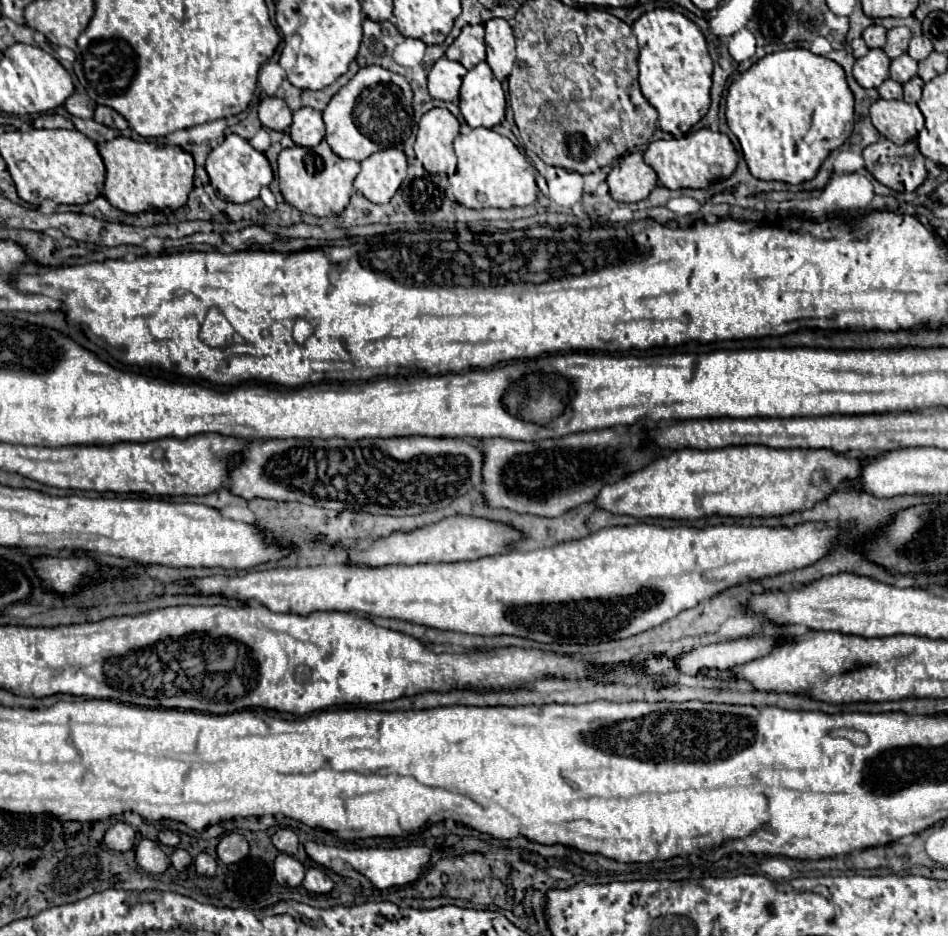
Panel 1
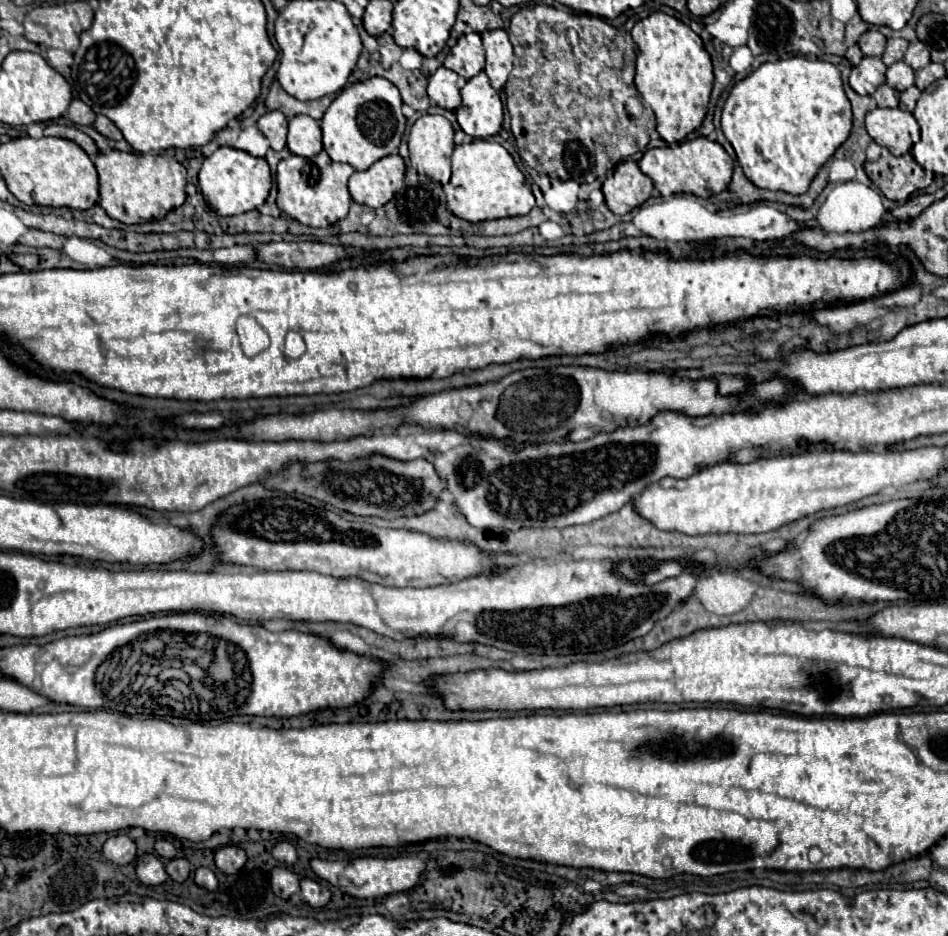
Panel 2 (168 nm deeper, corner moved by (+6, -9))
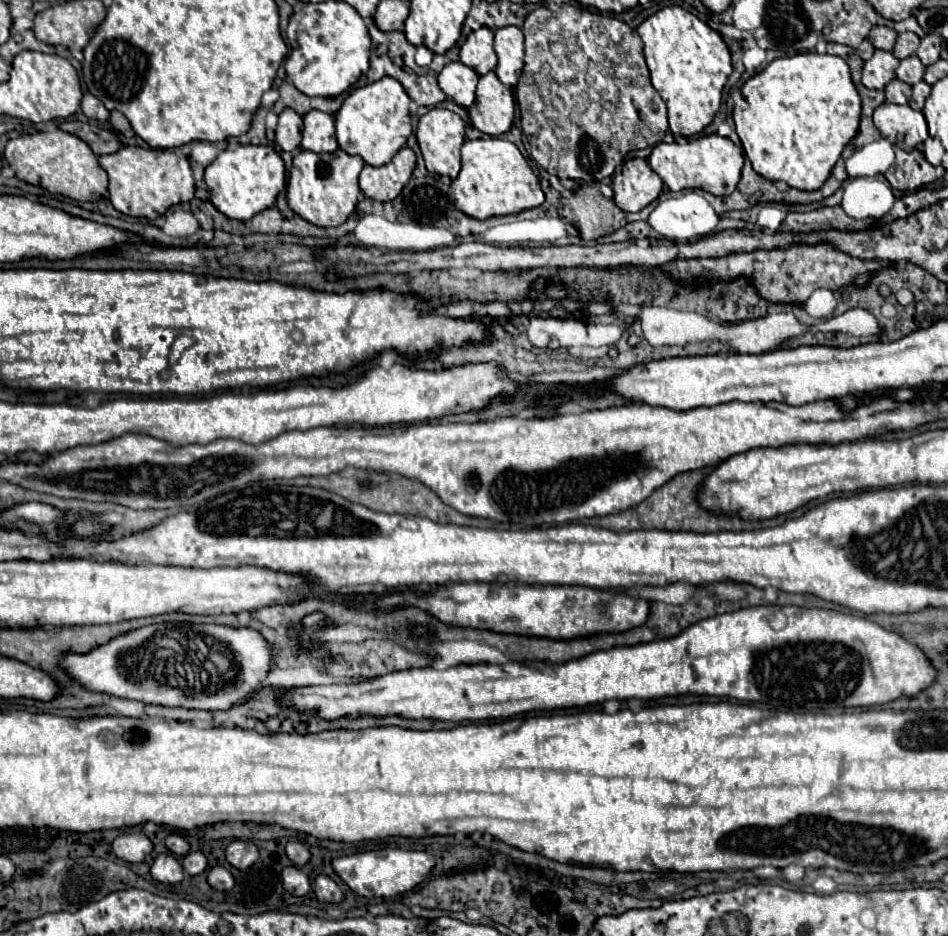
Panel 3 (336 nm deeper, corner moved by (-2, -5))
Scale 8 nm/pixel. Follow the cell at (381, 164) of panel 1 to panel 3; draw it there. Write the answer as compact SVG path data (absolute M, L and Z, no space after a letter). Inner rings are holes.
M404 147L390 163L382 167L366 165L360 173L360 189L366 197L374 201L392 201L410 181L414 167L416 155L410 147Z

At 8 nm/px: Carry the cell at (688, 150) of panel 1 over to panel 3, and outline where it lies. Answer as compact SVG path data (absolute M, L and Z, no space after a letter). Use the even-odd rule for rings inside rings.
M712 133L712 135L688 139L686 143L658 143L652 149L648 163L668 185L670 191L702 189L722 197L722 195L730 195L736 189L740 181L744 155L742 149L736 147L728 137L720 137Z

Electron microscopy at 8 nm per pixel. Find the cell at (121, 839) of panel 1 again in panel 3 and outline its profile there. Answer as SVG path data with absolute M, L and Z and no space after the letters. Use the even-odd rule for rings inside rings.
M124 833L112 841L112 851L122 861L140 863L152 853L152 841L144 833Z

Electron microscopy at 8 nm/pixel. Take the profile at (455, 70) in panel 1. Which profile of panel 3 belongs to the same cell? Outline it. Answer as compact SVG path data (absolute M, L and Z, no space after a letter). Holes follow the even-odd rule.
M454 61L442 69L442 73L438 75L438 85L454 103L468 109L474 103L474 89L478 77L480 75L474 69L460 61Z

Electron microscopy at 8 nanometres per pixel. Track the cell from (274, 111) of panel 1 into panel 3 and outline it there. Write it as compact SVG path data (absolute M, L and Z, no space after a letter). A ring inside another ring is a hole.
M284 109L278 117L278 127L276 127L276 143L284 151L294 151L302 143L302 117L292 111Z

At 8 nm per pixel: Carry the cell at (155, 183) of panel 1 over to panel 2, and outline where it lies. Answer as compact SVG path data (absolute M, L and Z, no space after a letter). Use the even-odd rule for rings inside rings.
M98 153L94 165L100 175L100 207L120 223L138 223L140 219L164 219L186 199L186 167L174 157L160 153Z

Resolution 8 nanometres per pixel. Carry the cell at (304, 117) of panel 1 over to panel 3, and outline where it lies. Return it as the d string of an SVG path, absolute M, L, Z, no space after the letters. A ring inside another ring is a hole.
M310 111L304 115L302 147L314 153L332 153L338 149L334 133L334 117L322 111Z

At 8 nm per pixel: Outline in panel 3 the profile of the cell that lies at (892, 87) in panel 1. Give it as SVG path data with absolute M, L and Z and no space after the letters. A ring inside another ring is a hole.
M892 79L886 85L886 101L888 103L908 103L910 93L912 93L912 87L902 83L900 79Z

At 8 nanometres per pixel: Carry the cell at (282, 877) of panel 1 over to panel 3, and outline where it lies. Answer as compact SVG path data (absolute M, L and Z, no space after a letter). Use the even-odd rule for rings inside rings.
M290 865L282 871L282 883L284 883L284 889L288 893L298 895L298 897L302 897L310 891L310 879L294 865Z

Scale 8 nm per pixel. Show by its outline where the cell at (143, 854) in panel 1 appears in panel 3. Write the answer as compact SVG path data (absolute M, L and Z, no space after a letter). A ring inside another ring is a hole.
M170 853L158 855L158 857L154 859L154 863L152 863L150 873L152 873L152 877L154 877L156 881L170 883L170 885L182 881L182 877L184 877L184 871L182 871L180 861L178 861L174 855L170 855Z

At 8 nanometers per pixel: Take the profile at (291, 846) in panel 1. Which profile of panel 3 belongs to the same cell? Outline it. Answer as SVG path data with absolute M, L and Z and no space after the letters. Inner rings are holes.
M288 841L286 855L296 867L302 867L302 865L306 865L310 861L310 851L306 849L306 845L302 845L298 841Z

